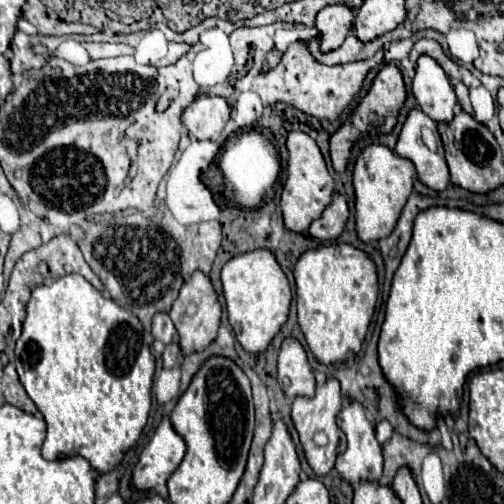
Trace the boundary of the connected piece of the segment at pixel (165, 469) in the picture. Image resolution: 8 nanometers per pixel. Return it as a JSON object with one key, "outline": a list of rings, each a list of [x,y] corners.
{"outline":[[[164,416],[134,468],[134,486],[138,490],[152,490],[156,486],[164,486],[170,474],[180,466],[184,454],[184,438],[174,430],[170,418]]]}

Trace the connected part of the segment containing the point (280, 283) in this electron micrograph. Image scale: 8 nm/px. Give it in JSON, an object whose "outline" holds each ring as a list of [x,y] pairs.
{"outline":[[[256,248],[230,258],[222,268],[222,286],[228,308],[228,320],[238,342],[246,352],[264,352],[288,318],[292,290],[286,274],[268,248]]]}

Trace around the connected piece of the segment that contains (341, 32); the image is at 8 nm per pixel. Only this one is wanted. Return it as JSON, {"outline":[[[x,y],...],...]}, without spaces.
{"outline":[[[330,4],[322,8],[316,16],[316,28],[322,38],[322,52],[330,52],[338,48],[348,36],[354,22],[354,12],[346,4]]]}

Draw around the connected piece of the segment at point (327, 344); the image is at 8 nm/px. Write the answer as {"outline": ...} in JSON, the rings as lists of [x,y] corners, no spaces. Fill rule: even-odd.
{"outline":[[[346,242],[316,246],[298,258],[294,278],[298,324],[314,358],[322,364],[332,364],[346,360],[348,354],[356,354],[362,348],[378,300],[374,260]]]}

